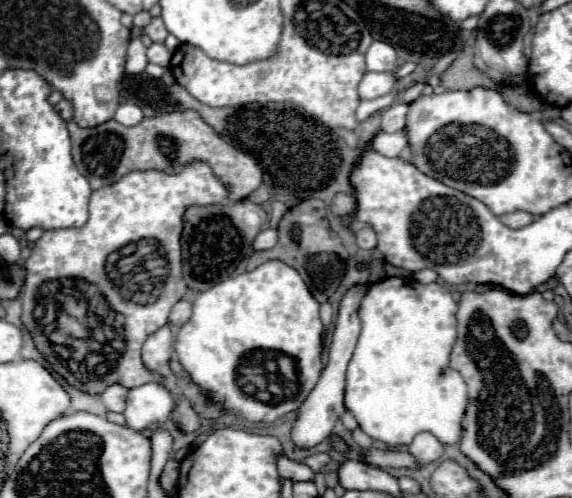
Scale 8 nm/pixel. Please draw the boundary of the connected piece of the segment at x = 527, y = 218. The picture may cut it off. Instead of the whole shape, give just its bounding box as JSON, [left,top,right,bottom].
[499,210,533,228]

